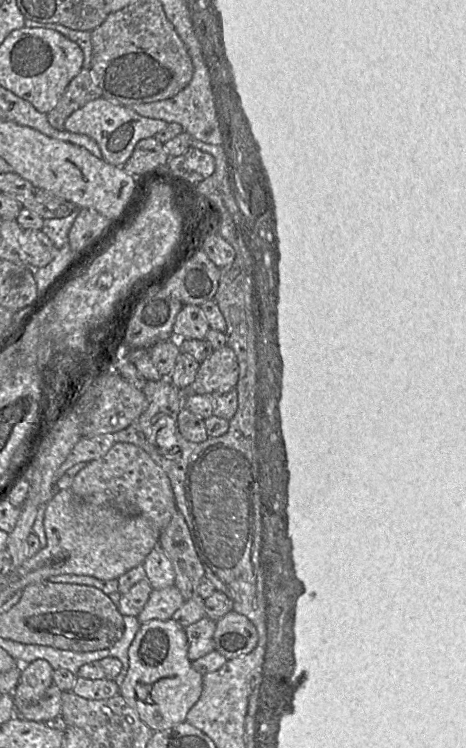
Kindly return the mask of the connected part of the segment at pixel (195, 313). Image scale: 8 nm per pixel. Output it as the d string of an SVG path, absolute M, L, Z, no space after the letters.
M184 305L173 325L173 336L177 339L204 340L210 326L200 306Z

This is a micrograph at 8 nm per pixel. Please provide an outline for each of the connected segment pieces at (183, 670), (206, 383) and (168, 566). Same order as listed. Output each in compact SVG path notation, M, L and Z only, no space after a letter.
M173 619L142 624L129 647L129 669L120 695L153 732L184 723L187 713L201 696L203 675L192 668L187 653L185 629Z
M227 345L214 350L199 365L190 392L212 395L235 388L238 380L238 364L234 351Z
M160 544L156 545L142 563L146 580L153 589L164 589L175 585L173 565Z

